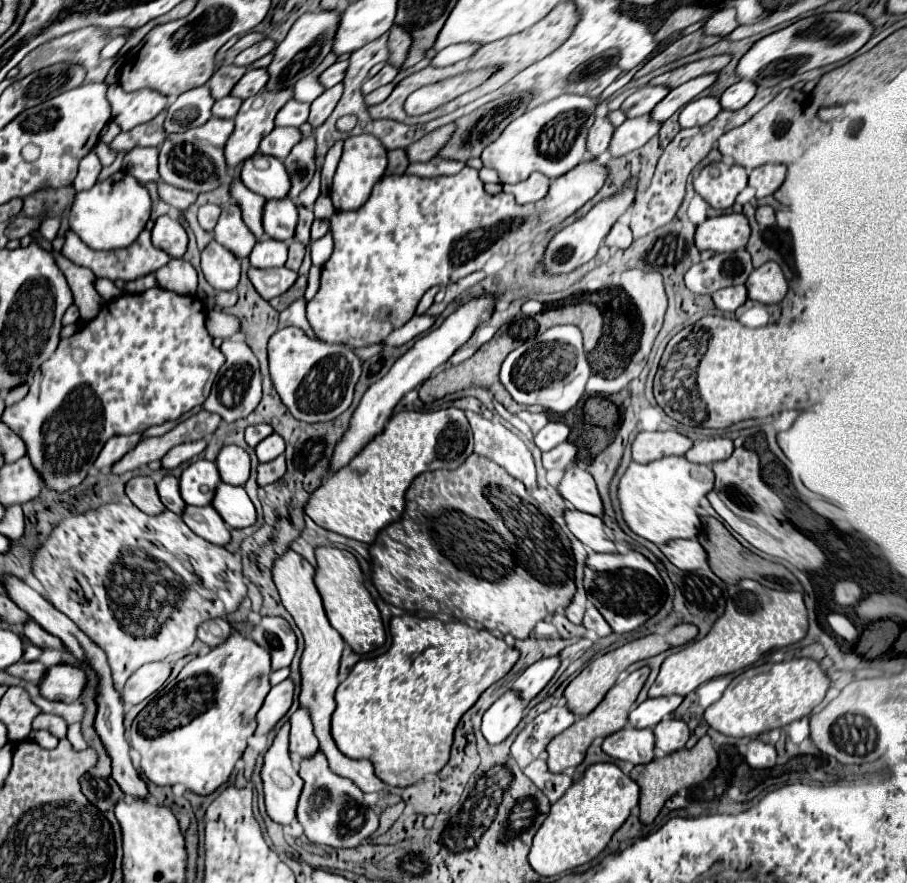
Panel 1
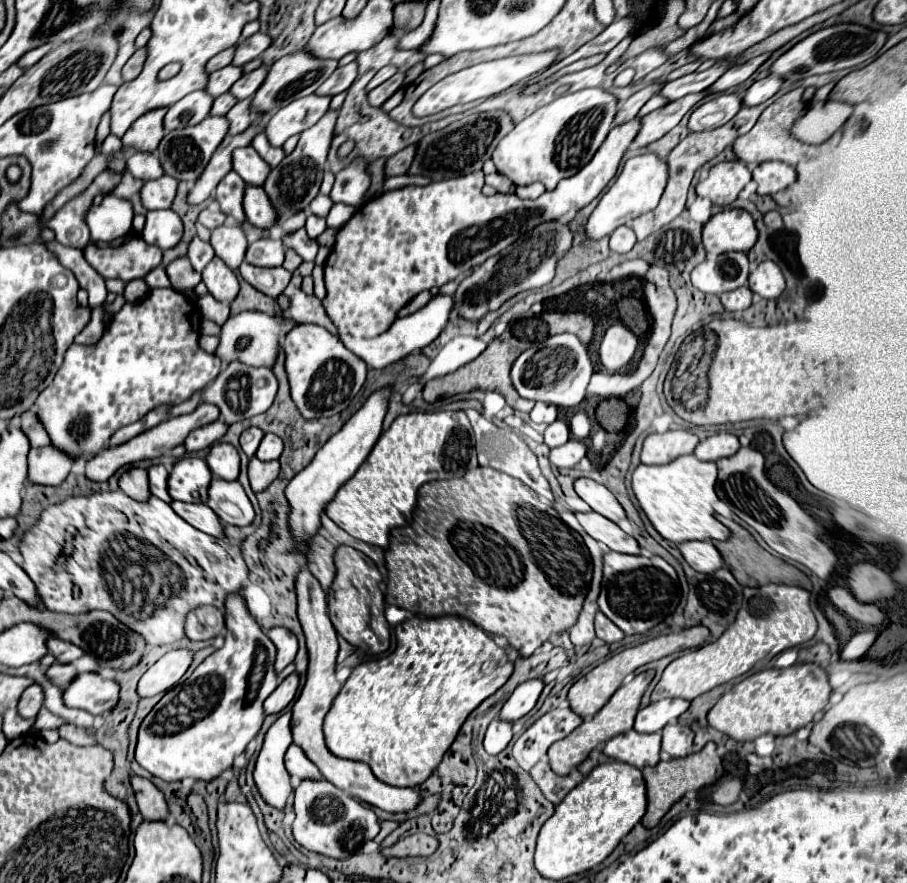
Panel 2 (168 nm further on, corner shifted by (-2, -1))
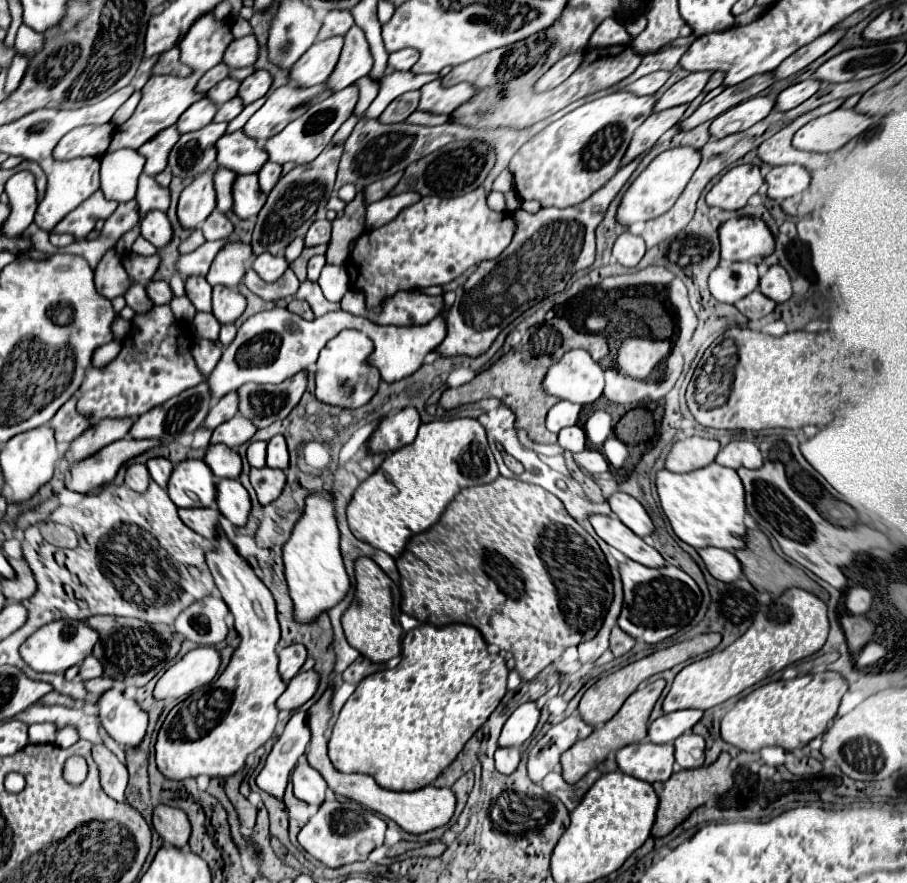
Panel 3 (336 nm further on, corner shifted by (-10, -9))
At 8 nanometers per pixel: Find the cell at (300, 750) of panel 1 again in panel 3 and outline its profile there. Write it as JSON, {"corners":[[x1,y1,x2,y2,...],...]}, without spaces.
{"corners":[[307,763,297,767,297,771,293,775,293,789,295,789,297,799,311,803,311,805,321,805,327,797,325,779]]}

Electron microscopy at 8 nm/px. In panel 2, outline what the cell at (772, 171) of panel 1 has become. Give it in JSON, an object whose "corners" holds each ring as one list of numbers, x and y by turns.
{"corners":[[767,161,767,163,761,163,753,169,753,181,759,185,757,187,759,195,775,195,777,191,783,191,787,185,791,185,795,181,795,169,787,163,781,163,781,161]]}

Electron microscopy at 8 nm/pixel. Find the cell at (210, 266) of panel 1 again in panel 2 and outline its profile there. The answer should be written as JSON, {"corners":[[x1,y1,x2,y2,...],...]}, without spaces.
{"corners":[[213,257,203,269,203,283,207,285,209,293,223,303,231,303,239,293,237,275,219,257]]}

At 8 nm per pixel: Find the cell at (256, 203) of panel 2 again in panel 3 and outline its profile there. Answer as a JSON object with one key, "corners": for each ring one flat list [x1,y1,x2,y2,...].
{"corners":[[257,173,253,175,237,175,233,183,233,211,241,219,255,217,257,211,265,203,265,195,259,191]]}

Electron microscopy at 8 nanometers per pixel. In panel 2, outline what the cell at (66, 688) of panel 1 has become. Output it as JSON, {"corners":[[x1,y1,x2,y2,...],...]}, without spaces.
{"corners":[[79,673,63,691,67,707,85,709,93,715,101,715,115,707,119,699,119,685,113,679,105,679,99,673]]}

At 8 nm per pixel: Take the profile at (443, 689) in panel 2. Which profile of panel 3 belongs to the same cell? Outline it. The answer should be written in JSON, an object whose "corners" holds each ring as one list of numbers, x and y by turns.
{"corners":[[419,625,403,639,397,667,365,677,333,725,329,759,341,773,371,775,391,791,415,791,437,779,487,721,507,691,507,667,471,625]]}

